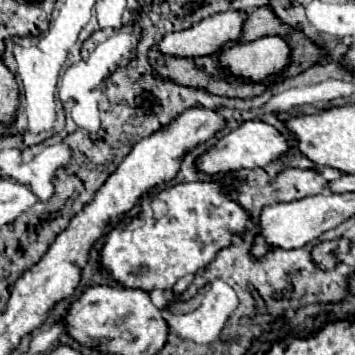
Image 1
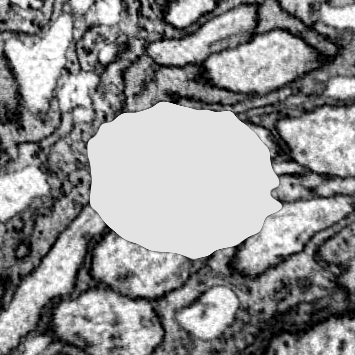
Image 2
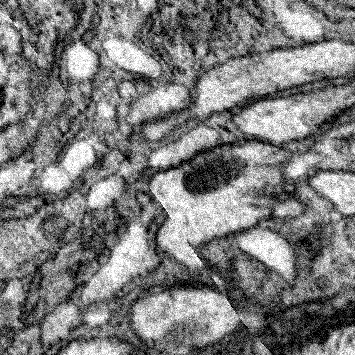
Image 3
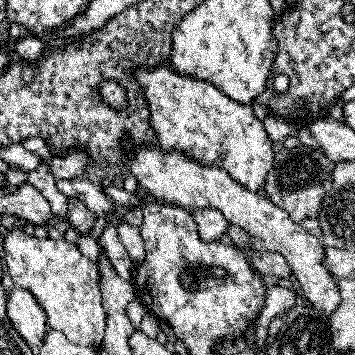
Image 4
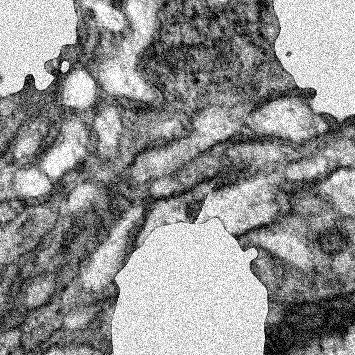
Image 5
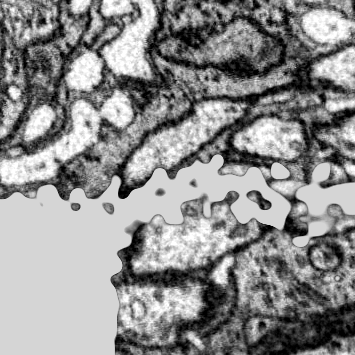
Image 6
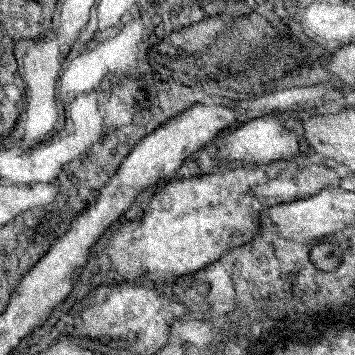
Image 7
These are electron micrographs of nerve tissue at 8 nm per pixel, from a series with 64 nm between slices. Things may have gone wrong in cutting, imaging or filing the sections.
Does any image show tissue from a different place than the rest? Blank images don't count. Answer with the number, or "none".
4

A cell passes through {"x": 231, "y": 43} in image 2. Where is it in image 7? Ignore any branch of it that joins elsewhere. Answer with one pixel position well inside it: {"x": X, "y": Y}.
{"x": 198, "y": 37}

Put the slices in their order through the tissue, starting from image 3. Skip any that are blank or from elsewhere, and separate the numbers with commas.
3, 5, 6, 7, 1, 2

